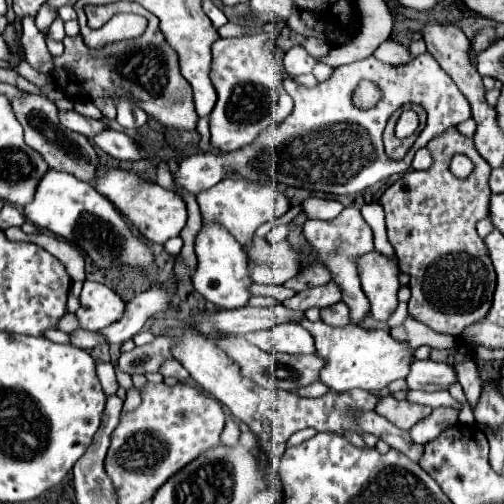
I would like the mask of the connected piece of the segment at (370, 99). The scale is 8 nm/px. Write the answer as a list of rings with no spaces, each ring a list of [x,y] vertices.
[[[368,81],[360,83],[360,87],[356,89],[356,95],[354,95],[354,103],[356,103],[358,107],[362,107],[362,109],[372,107],[378,99],[380,99],[378,87],[376,87],[374,83],[368,83]]]

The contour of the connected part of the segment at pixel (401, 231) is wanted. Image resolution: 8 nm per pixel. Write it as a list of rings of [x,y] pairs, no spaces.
[[[456,129],[446,131],[428,143],[434,153],[434,163],[426,171],[408,171],[404,185],[392,185],[380,197],[386,213],[388,241],[398,255],[398,267],[410,275],[412,297],[408,313],[416,321],[438,333],[460,335],[460,331],[480,321],[490,305],[496,287],[496,273],[484,241],[476,233],[476,221],[490,213],[490,165],[476,153],[478,159],[468,179],[456,179],[448,171],[454,153],[472,153],[474,141],[460,135]]]

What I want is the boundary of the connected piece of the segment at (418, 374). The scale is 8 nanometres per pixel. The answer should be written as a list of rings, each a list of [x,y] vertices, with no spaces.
[[[414,361],[410,365],[410,373],[406,377],[408,389],[422,389],[422,391],[440,391],[448,389],[450,383],[456,381],[452,365],[436,363],[436,361]]]

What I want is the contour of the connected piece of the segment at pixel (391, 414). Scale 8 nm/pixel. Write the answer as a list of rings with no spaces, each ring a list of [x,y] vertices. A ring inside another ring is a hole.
[[[384,395],[376,407],[376,413],[380,413],[382,417],[386,417],[390,423],[394,423],[396,427],[408,431],[414,423],[418,423],[422,417],[430,415],[430,407],[428,405],[418,405],[418,403],[410,403],[410,401],[398,401],[392,395]]]

